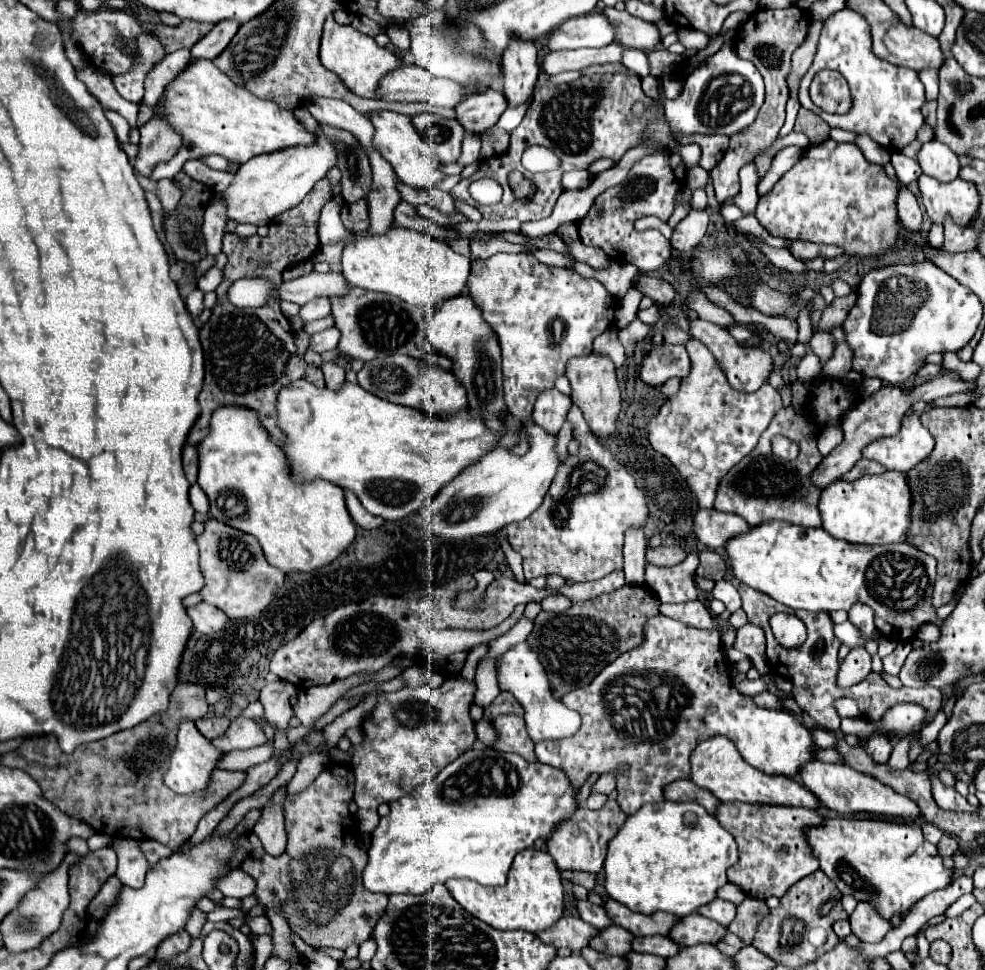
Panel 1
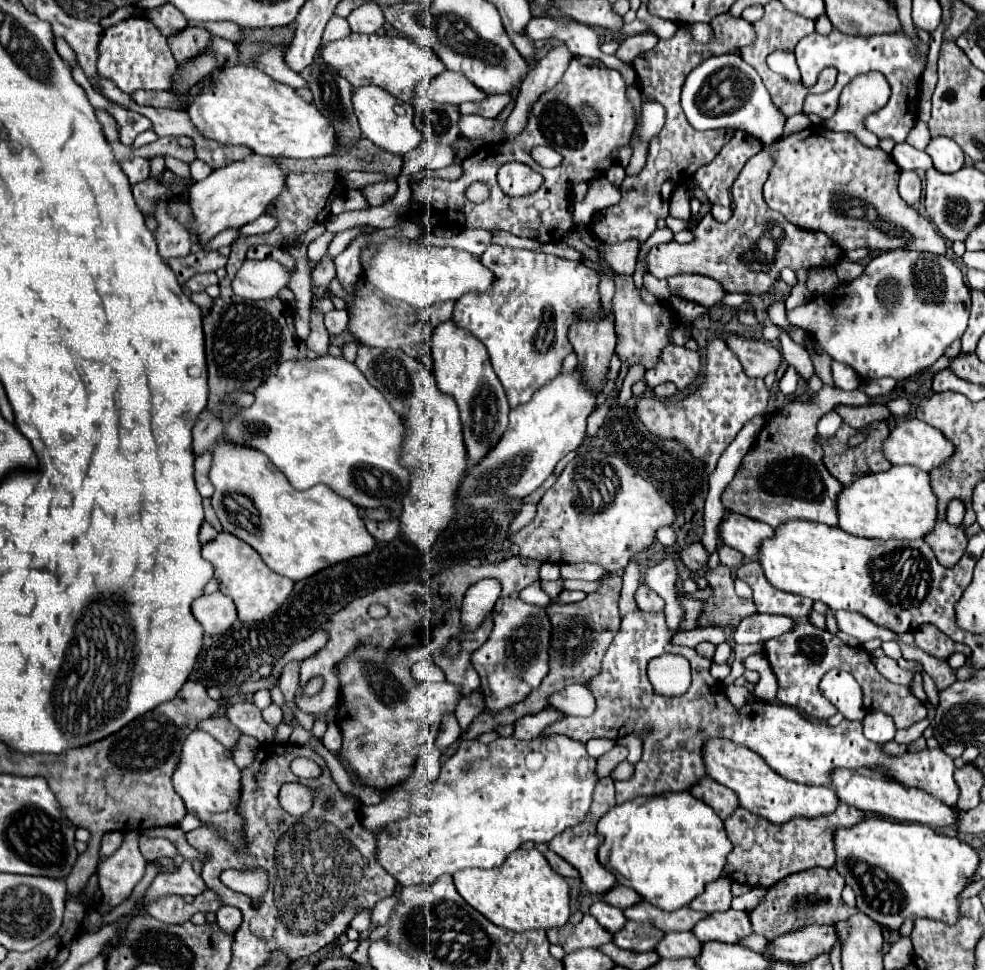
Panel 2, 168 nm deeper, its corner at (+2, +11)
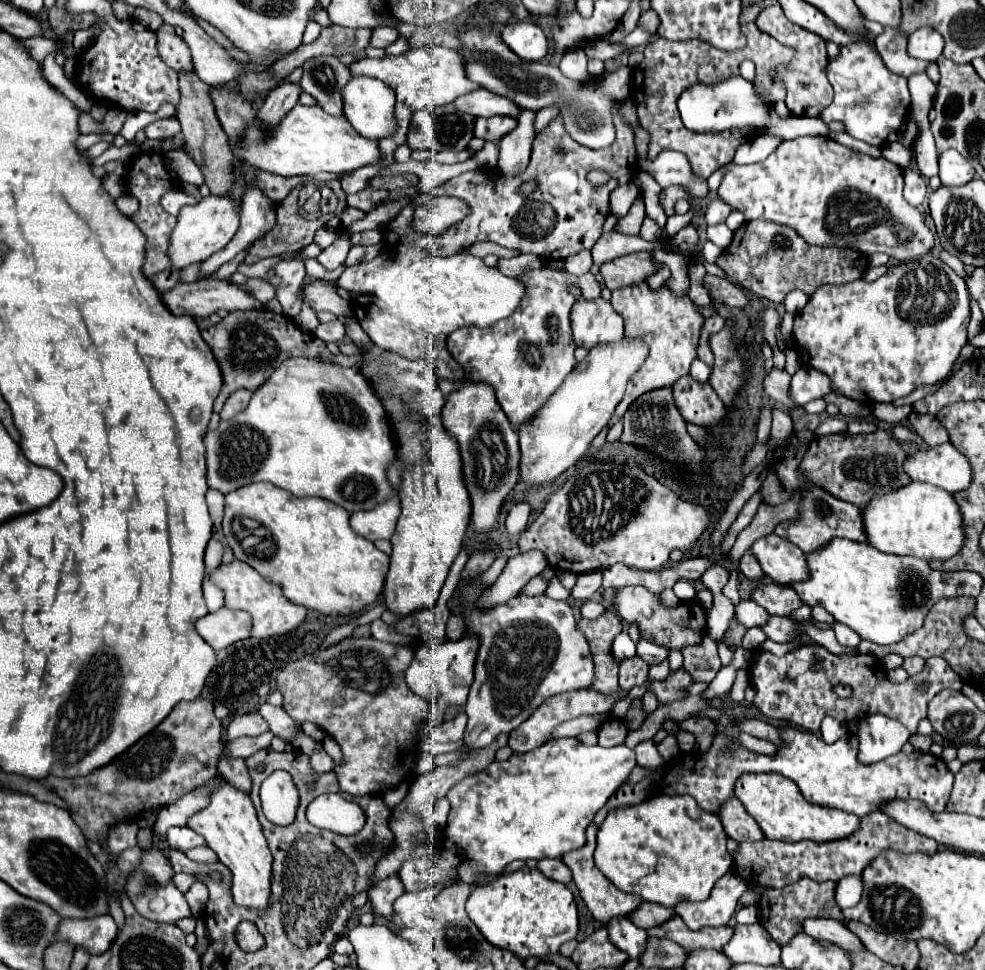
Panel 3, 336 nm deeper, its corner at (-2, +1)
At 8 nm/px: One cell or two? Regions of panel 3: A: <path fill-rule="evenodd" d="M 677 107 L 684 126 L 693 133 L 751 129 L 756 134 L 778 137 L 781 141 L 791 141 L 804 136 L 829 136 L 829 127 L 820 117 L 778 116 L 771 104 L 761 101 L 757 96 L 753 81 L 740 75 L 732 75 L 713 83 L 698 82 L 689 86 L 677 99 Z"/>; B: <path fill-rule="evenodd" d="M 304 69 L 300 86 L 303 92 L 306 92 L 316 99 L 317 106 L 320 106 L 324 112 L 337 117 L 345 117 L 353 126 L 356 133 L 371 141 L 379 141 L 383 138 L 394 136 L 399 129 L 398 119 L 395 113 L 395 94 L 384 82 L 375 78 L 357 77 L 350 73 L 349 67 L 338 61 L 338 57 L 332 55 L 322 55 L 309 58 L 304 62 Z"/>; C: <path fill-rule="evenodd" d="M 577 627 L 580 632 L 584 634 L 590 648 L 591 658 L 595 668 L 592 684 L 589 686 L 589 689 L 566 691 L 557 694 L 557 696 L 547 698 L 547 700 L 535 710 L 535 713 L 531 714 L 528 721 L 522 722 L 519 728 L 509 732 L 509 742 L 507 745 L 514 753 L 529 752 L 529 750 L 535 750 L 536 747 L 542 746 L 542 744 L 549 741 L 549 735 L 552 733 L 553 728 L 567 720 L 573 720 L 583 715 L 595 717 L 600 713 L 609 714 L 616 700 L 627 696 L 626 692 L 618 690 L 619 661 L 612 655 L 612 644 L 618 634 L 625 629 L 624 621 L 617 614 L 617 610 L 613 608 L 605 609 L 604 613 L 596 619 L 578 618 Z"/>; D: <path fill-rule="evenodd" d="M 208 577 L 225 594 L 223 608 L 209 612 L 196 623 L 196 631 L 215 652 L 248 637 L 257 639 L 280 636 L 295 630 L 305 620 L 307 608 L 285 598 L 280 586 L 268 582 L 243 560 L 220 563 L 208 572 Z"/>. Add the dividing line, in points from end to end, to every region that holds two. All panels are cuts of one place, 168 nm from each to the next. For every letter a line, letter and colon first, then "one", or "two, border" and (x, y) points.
A: one
B: two, border (352, 75), (340, 92), (345, 116)
C: two, border (589, 689), (595, 689), (603, 694), (610, 694), (618, 690)
D: two, border (225, 604), (232, 609), (243, 609), (251, 617), (251, 636)

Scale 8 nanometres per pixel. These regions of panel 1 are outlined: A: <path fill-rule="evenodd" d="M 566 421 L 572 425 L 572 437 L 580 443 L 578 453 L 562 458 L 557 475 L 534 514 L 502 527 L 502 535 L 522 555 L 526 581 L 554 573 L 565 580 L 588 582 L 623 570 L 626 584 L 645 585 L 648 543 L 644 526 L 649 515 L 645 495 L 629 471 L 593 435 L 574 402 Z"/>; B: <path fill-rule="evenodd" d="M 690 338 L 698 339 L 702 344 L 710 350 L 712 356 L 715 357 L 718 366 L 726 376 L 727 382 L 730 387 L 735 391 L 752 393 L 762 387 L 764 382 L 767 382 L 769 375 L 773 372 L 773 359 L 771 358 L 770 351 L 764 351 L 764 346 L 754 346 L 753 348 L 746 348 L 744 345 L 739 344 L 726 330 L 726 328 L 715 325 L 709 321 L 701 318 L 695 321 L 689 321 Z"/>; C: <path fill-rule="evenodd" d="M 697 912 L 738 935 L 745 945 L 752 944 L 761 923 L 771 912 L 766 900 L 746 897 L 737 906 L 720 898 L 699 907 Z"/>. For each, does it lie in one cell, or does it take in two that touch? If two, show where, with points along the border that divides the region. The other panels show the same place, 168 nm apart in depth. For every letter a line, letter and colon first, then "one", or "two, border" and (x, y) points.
A: two, border (643, 527), (641, 525), (632, 525), (624, 533), (622, 543), (623, 569)
B: one
C: two, border (737, 906), (733, 918), (726, 927)

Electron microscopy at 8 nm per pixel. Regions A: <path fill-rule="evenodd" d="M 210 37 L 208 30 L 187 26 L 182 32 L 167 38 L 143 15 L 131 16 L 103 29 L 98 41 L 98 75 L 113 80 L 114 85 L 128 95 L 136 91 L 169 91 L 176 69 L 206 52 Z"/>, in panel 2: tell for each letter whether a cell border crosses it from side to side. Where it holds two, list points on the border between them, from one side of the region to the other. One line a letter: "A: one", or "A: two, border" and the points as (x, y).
A: two, border (167, 38), (169, 50), (178, 66)

